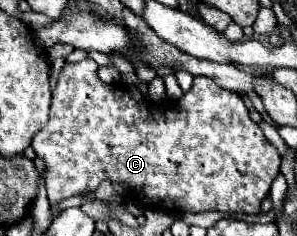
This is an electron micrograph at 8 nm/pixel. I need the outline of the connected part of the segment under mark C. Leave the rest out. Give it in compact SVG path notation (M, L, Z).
M93 58L63 68L53 90L49 122L35 134L31 144L47 168L45 188L51 208L57 208L65 198L95 192L103 180L109 180L125 184L137 204L165 212L259 212L271 182L279 174L281 156L263 130L249 118L249 110L237 92L219 88L213 78L197 76L193 88L179 100L137 102L131 88L101 82L97 70L99 66Z

